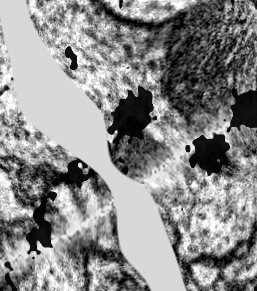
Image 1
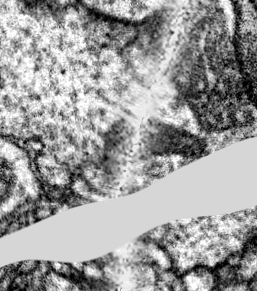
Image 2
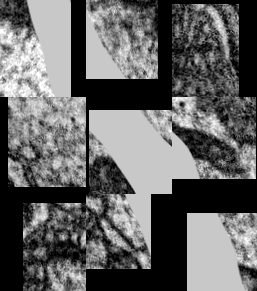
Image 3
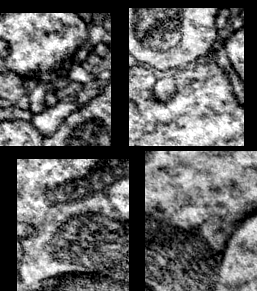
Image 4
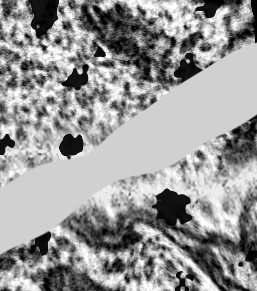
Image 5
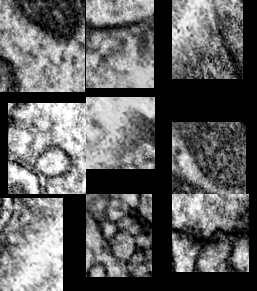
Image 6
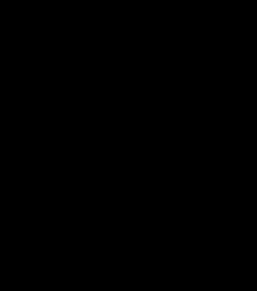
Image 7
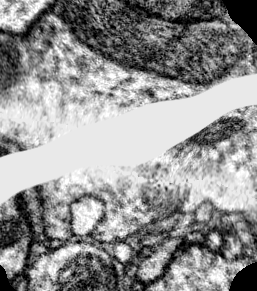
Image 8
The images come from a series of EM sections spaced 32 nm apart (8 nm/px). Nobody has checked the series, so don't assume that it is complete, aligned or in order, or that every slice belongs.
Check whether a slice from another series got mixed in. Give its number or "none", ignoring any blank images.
5

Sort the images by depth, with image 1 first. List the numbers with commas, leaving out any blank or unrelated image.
1, 2, 3, 4, 6, 8

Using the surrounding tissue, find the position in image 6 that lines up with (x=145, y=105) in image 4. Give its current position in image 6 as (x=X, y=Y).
(x=76, y=169)

